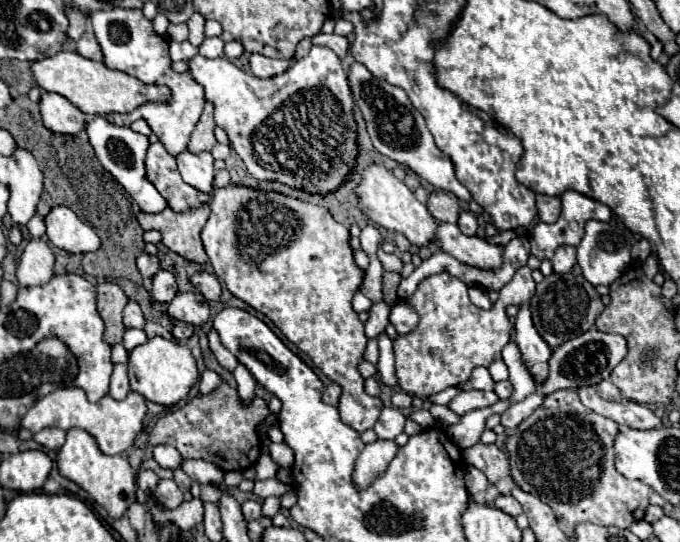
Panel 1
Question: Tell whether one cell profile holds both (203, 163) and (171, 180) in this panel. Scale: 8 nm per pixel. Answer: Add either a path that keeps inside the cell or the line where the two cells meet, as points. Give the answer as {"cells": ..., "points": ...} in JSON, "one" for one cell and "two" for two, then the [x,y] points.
{"cells":"two","points":[[176,157],[176,163],[179,172],[183,177],[183,180],[187,182],[188,185],[193,186],[193,188],[196,188],[201,192],[212,193]]}

